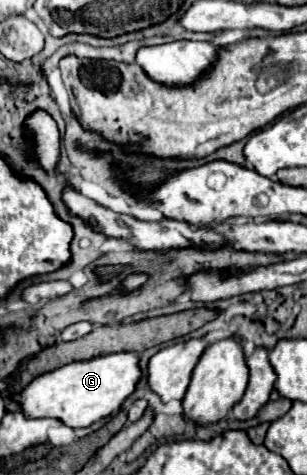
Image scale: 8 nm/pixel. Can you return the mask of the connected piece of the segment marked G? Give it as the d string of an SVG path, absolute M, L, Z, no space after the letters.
M131 352L71 362L45 372L27 384L19 394L21 412L25 418L55 418L69 428L85 428L115 412L135 390L139 376L139 358Z

